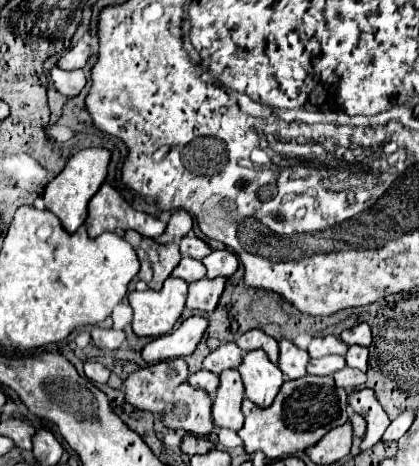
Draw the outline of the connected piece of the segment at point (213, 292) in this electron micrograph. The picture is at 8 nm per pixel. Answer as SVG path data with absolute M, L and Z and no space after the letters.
M202 278L202 280L188 284L186 308L200 310L200 312L212 312L224 290L224 282L226 282L226 278L214 278L214 280Z

